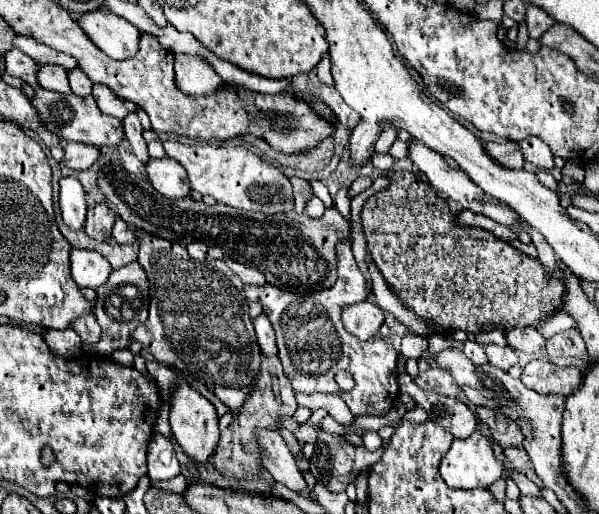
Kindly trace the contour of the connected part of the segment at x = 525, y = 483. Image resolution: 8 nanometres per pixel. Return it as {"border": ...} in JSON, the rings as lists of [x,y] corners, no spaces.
{"border":[[[513,472],[513,474],[511,474],[511,478],[517,482],[517,486],[519,486],[521,494],[525,494],[525,496],[535,496],[535,498],[539,498],[539,496],[541,496],[539,486],[535,486],[535,484],[533,484],[529,478],[525,478],[523,474]]]}

